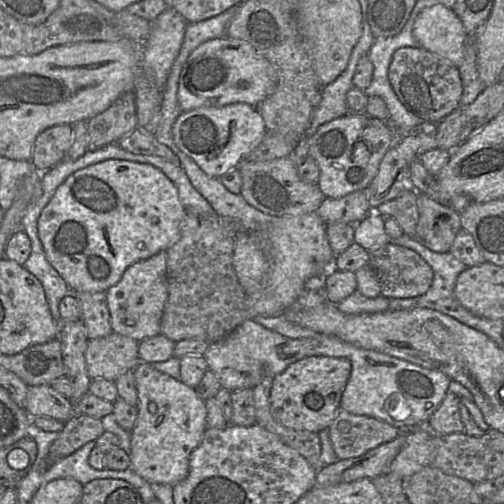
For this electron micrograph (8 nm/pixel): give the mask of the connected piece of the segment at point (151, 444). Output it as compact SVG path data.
M139 361L133 368L137 390L138 416L130 432L130 468L150 483L170 484L185 479L191 453L207 429L205 401L193 387Z

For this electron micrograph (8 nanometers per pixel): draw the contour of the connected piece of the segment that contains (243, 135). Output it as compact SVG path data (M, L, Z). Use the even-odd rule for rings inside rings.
M234 103L222 107L201 107L182 112L172 127L175 145L210 177L220 179L236 169L262 142L268 132L256 107Z

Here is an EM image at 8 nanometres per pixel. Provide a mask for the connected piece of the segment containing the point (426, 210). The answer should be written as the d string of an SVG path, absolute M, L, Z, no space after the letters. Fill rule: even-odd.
M423 194L417 196L419 219L414 239L432 251L449 252L457 232L462 229L460 214L450 204L441 204Z

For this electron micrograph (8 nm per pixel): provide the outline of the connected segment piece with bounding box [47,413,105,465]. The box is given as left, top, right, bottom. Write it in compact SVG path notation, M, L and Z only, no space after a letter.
M77 413L65 422L58 438L50 445L47 464L72 454L88 442L96 441L105 432L100 419Z

